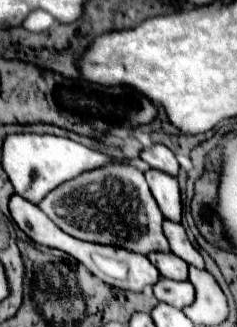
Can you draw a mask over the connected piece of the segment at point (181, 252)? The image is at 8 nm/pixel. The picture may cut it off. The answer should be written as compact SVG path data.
M164 221L164 235L170 243L172 253L176 253L178 257L182 257L188 265L194 265L198 269L204 269L204 259L202 255L194 249L194 245L190 243L184 227L180 223L172 223L172 221Z

